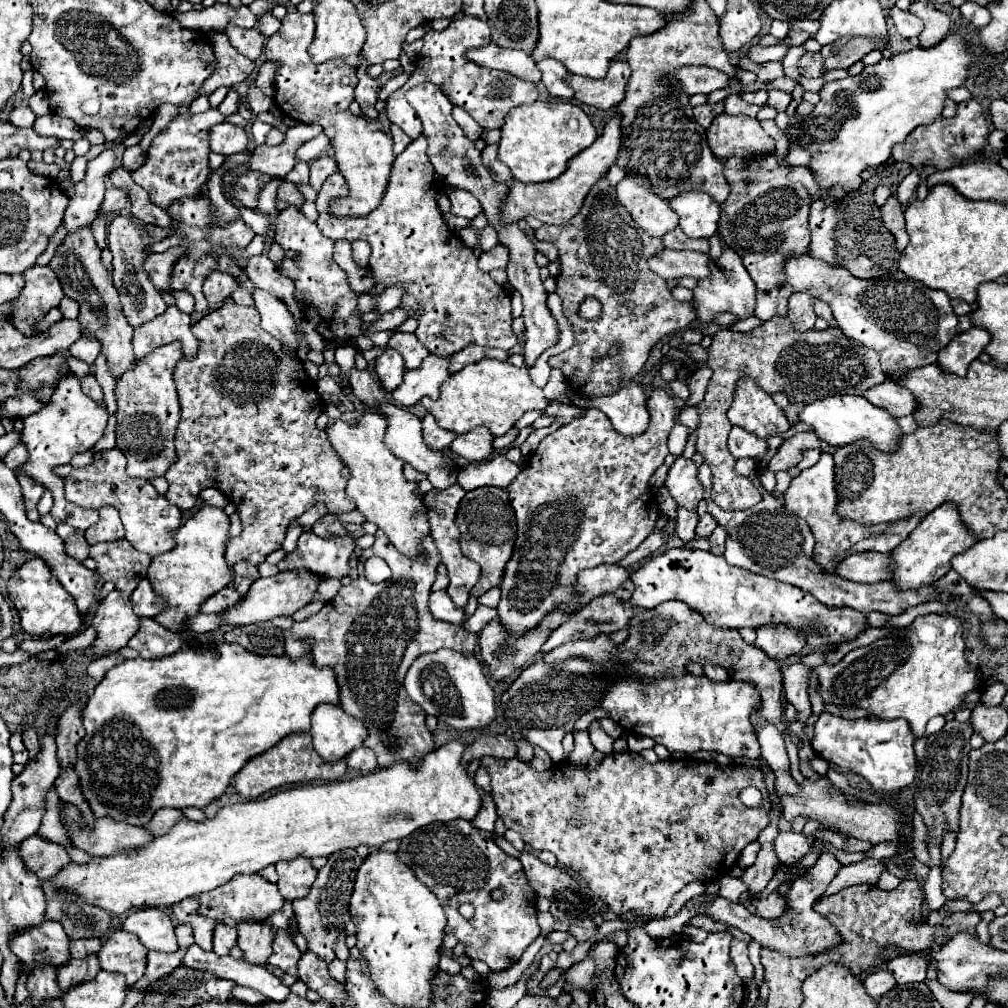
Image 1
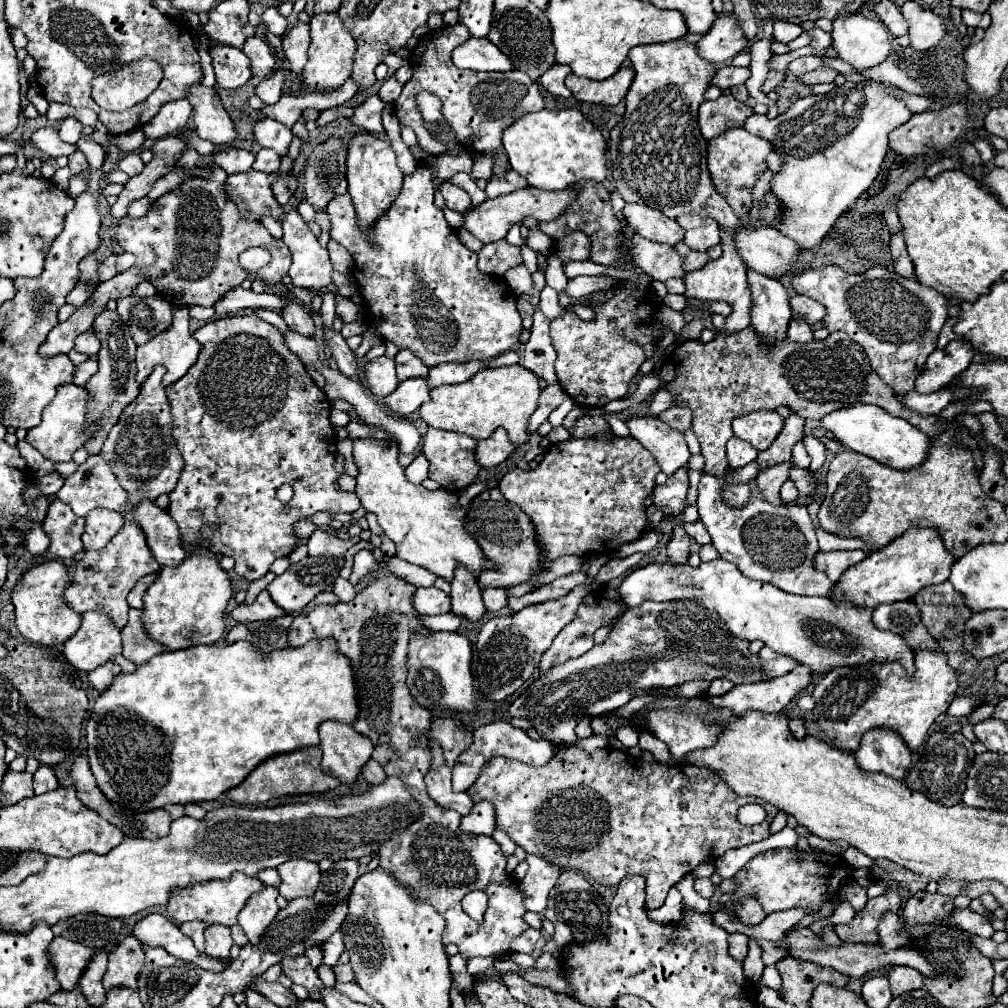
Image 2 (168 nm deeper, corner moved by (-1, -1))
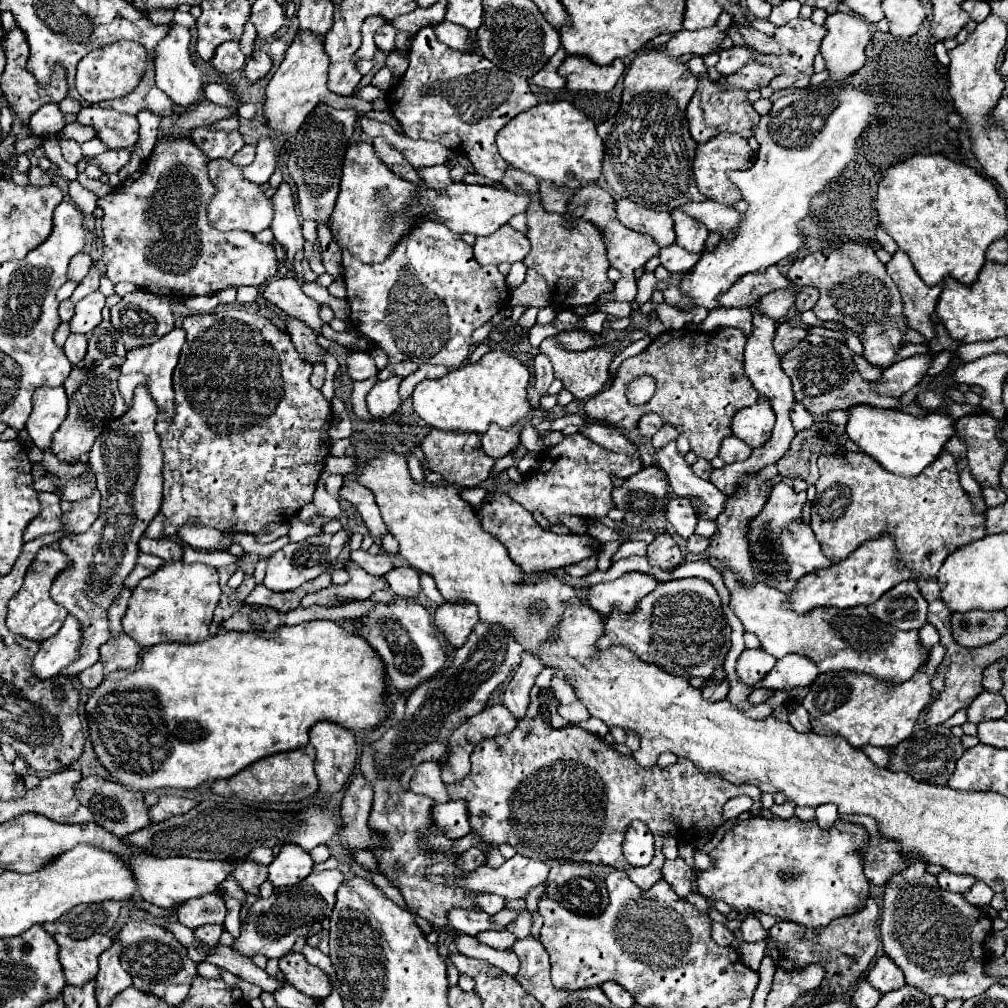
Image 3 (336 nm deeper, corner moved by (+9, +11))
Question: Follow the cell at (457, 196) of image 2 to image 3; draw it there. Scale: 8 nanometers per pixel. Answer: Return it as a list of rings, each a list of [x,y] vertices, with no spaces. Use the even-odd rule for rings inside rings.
[[[446,164],[442,166],[428,166],[428,168],[420,168],[416,170],[420,180],[426,182],[426,186],[432,186],[432,188],[444,188],[448,186],[452,180],[450,180],[450,168]]]

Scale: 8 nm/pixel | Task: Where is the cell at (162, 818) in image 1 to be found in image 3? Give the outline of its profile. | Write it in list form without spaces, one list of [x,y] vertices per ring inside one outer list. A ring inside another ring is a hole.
[[[86,776],[78,784],[78,800],[80,800],[80,804],[84,804],[94,814],[94,822],[100,824],[102,828],[106,828],[108,832],[112,832],[114,836],[124,838],[130,832],[142,830],[142,828],[146,828],[150,824],[148,806],[144,804],[142,792],[128,790],[118,782],[104,780],[100,776]],[[104,784],[108,784],[108,786],[104,786]]]

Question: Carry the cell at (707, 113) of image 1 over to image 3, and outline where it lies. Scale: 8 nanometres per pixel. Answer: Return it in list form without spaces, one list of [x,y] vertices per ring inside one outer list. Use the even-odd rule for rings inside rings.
[[[700,64],[700,70],[694,74],[698,76],[698,88],[696,88],[696,92],[688,104],[688,110],[686,110],[686,120],[688,120],[688,128],[690,128],[692,138],[696,142],[708,142],[710,138],[718,136],[720,132],[736,132],[742,138],[754,136],[754,126],[758,124],[760,116],[756,114],[752,104],[748,104],[746,92],[742,92],[742,90],[722,92],[718,88],[718,84],[708,78],[702,64]]]

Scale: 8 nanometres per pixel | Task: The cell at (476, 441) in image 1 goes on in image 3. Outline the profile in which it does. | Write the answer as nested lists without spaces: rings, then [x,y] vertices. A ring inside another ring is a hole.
[[[518,422],[514,428],[500,428],[498,424],[492,424],[486,434],[482,434],[482,448],[490,458],[502,458],[510,452],[516,452],[520,446],[520,432],[524,424]]]

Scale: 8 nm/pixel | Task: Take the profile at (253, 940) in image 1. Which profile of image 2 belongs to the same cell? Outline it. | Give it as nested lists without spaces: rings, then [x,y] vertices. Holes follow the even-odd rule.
[[[266,886],[266,892],[258,892],[258,896],[250,898],[250,904],[242,908],[238,914],[238,924],[244,930],[248,944],[258,944],[266,928],[272,924],[274,916],[278,914],[278,904],[276,904],[278,890],[272,886]]]

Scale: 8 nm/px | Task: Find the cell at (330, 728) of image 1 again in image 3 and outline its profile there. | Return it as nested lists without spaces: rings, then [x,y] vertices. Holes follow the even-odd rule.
[[[318,722],[310,730],[310,744],[316,748],[316,778],[318,778],[318,792],[324,796],[340,792],[352,778],[356,760],[358,760],[358,746],[356,746],[356,736],[350,730],[344,730],[342,726],[334,722]]]

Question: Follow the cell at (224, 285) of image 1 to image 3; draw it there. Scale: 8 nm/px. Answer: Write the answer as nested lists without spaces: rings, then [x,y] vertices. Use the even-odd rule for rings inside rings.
[[[294,276],[274,278],[274,282],[268,282],[266,290],[264,290],[264,298],[274,302],[288,316],[300,318],[310,328],[314,328],[314,330],[322,328],[322,320],[318,316],[320,304],[302,292],[300,282]]]

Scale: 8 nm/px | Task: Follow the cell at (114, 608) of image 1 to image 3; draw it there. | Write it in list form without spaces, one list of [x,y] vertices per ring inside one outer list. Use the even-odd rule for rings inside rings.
[[[68,616],[60,632],[40,644],[40,650],[34,656],[32,664],[34,676],[40,680],[54,678],[62,668],[76,660],[78,646],[80,646],[80,622],[74,616]]]

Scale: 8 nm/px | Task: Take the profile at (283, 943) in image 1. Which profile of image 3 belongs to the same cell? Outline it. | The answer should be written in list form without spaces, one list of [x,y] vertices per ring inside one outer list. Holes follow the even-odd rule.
[[[290,952],[288,956],[282,956],[280,970],[288,984],[292,984],[296,990],[308,994],[310,998],[322,1000],[322,998],[330,996],[330,992],[332,992],[330,978],[326,976],[326,972],[308,964],[308,960],[302,954]]]

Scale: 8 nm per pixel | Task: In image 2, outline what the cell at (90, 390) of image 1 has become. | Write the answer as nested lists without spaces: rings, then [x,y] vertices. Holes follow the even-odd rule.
[[[86,360],[80,366],[76,366],[76,372],[74,372],[74,380],[72,382],[76,386],[84,388],[86,382],[92,378],[92,374],[96,374],[96,370],[98,370],[98,362],[96,360]]]

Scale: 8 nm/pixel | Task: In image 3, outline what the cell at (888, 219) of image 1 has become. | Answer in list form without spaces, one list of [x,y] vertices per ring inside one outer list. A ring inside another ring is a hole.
[[[896,252],[892,260],[886,264],[888,276],[896,282],[900,288],[900,296],[904,302],[904,316],[908,318],[908,326],[916,332],[920,332],[926,340],[932,340],[936,336],[936,326],[930,320],[938,296],[942,292],[942,286],[926,286],[924,280],[916,274],[912,268],[912,262],[904,252]]]

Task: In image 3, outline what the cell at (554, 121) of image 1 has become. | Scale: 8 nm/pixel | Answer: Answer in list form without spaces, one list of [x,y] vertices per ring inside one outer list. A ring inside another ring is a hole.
[[[564,100],[544,102],[518,114],[500,130],[496,142],[500,156],[510,166],[574,192],[588,182],[596,182],[602,174],[604,144],[596,132],[596,124]]]

